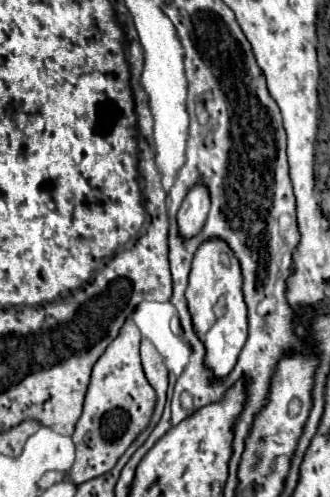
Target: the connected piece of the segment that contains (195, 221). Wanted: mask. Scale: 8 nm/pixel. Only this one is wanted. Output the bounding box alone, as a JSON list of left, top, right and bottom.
[177,185,209,239]

